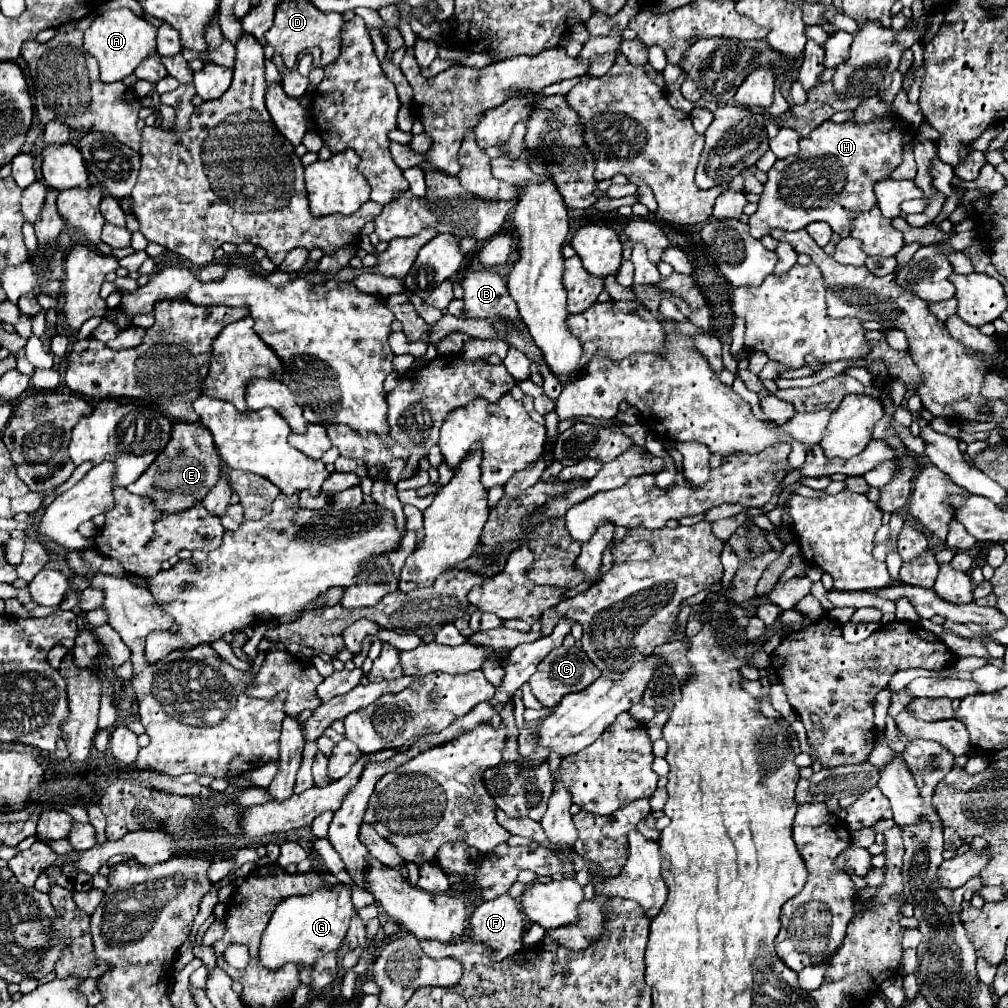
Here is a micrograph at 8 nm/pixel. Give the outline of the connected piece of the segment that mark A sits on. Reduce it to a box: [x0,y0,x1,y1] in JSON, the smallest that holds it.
[83,7,157,83]

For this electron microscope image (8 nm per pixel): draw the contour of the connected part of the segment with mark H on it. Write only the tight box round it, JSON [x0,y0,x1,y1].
[749,117,913,237]

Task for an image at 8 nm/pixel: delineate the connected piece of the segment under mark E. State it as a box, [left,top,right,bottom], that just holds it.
[127,423,221,511]

